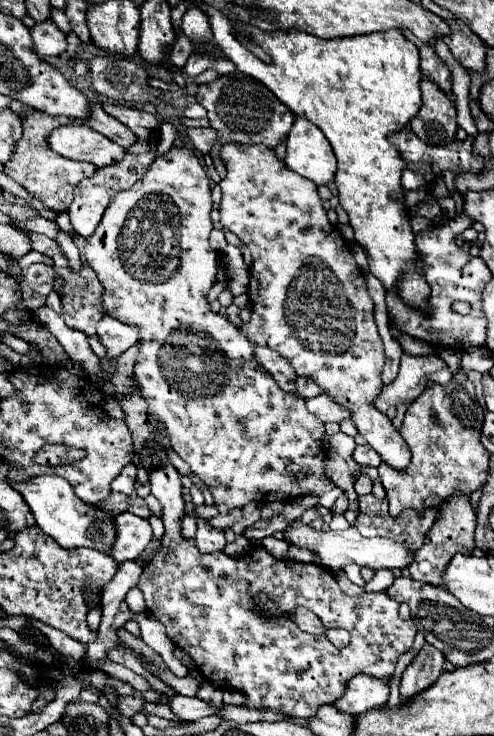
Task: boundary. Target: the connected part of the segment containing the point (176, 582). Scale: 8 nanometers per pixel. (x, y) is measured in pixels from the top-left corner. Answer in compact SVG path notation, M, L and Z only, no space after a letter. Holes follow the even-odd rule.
M160 463L160 467L156 467L156 471L150 473L150 485L152 485L152 495L162 503L164 507L164 527L166 527L166 533L162 537L162 545L158 549L158 553L154 555L154 559L144 567L144 573L140 575L140 581L138 581L138 587L140 591L144 593L144 599L146 599L146 609L156 617L160 619L164 625L166 625L166 635L172 639L172 643L180 649L184 649L196 663L196 667L200 669L200 673L204 675L206 681L210 681L212 685L220 687L220 689L234 689L234 691L240 691L244 697L246 697L246 707L270 707L270 709L278 709L280 713L284 715L292 715L292 717L312 717L316 715L316 711L322 707L322 705L332 705L336 699L340 699L340 695L346 691L346 685L348 681L358 675L358 673L368 673L368 675L374 675L378 679L386 679L386 677L392 677L394 675L394 669L396 669L396 663L398 663L398 657L406 651L412 649L412 643L414 643L414 635L416 635L416 625L412 623L412 619L404 621L400 619L398 615L398 603L394 599L390 599L386 593L364 593L362 597L348 597L342 593L342 589L338 587L334 575L326 569L326 567L320 567L320 565L314 565L314 563L298 563L298 561L280 561L280 559L274 559L264 547L254 547L250 553L246 555L240 555L240 557L228 557L224 555L222 551L216 551L216 553L200 553L194 545L194 541L186 541L182 535L180 535L180 521L184 517L184 499L182 499L182 483L180 483L180 473L174 469L172 463ZM292 607L308 607L312 613L318 615L318 619L322 621L322 625L326 629L332 629L332 627L342 627L350 633L350 645L346 645L344 649L336 649L328 639L326 635L310 635L310 633L304 633L300 631L288 617L288 611Z

